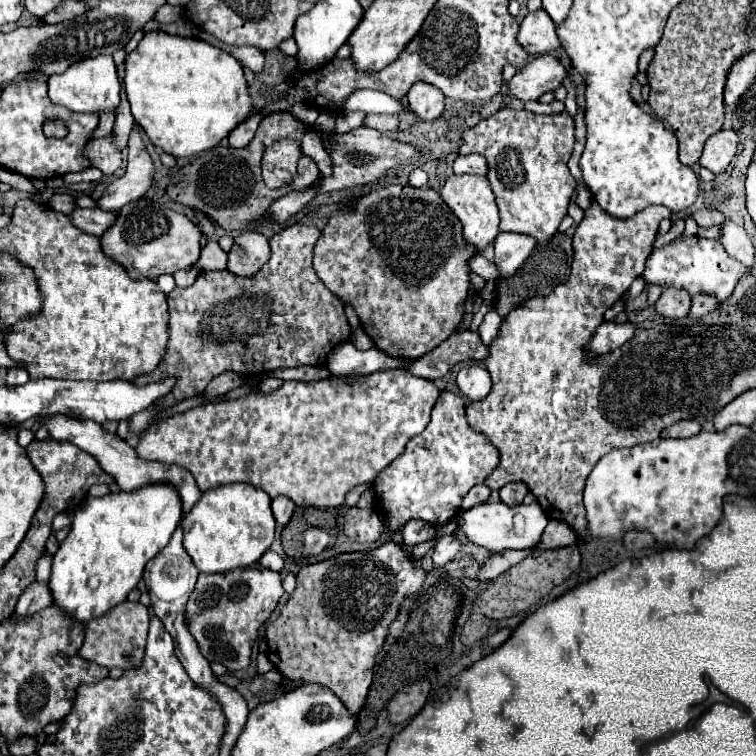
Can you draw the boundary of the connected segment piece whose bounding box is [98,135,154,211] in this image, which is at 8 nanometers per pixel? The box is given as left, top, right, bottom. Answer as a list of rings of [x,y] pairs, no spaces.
[[[132,135],[128,141],[128,167],[124,177],[116,179],[108,185],[104,195],[98,199],[100,209],[120,211],[126,203],[140,199],[154,181],[154,163],[146,149],[142,147],[142,139]]]

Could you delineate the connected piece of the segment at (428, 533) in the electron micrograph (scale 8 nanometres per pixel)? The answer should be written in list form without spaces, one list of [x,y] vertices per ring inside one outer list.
[[[410,519],[408,523],[404,523],[404,527],[400,529],[400,535],[404,539],[406,545],[418,545],[424,543],[428,539],[432,539],[436,533],[434,525],[422,521],[422,519]]]

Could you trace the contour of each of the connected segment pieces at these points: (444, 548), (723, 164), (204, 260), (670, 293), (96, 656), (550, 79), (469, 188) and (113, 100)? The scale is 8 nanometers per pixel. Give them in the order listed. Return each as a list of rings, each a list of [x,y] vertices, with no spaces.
[[[450,535],[450,537],[440,537],[436,541],[436,547],[434,547],[434,553],[432,553],[432,559],[434,559],[434,565],[436,567],[442,567],[446,563],[450,563],[462,549],[462,543]]]
[[[718,131],[708,139],[700,157],[700,165],[710,169],[712,173],[722,173],[736,155],[736,147],[738,135],[734,131]]]
[[[208,241],[206,247],[202,247],[202,255],[198,259],[198,269],[202,271],[216,271],[216,269],[226,269],[228,265],[228,255],[226,251],[220,249],[216,241]]]
[[[666,287],[656,301],[656,311],[664,317],[686,317],[692,307],[692,297],[686,289]]]
[[[124,601],[116,605],[108,615],[92,621],[86,627],[84,645],[80,649],[80,655],[88,661],[94,661],[102,667],[118,667],[122,671],[130,671],[142,665],[144,653],[146,653],[146,637],[148,637],[148,625],[150,625],[150,613],[148,607],[142,603],[130,603]]]
[[[540,55],[526,67],[522,67],[508,85],[508,95],[518,97],[522,101],[538,99],[546,91],[554,91],[562,85],[566,77],[566,69],[552,55]]]
[[[452,175],[442,191],[440,191],[444,203],[454,211],[454,215],[462,223],[462,235],[464,241],[472,247],[476,247],[476,253],[482,253],[498,235],[498,207],[494,201],[494,193],[490,189],[490,183],[486,177],[472,177],[472,175]]]
[[[98,55],[74,63],[62,75],[52,75],[48,79],[48,97],[54,105],[62,105],[74,113],[116,113],[120,107],[120,81],[112,55]]]

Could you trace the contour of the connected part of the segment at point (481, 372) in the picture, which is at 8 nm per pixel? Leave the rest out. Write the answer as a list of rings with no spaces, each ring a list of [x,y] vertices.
[[[468,365],[458,371],[458,389],[470,401],[482,401],[490,393],[490,373],[482,365]]]

